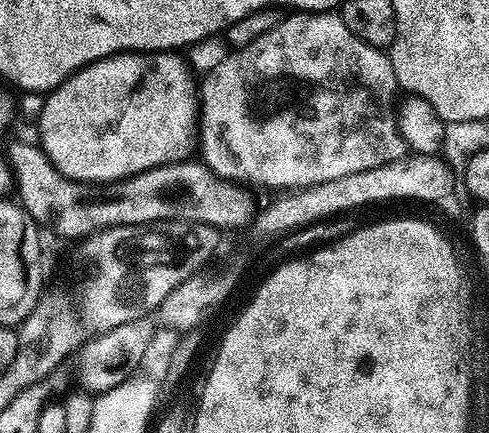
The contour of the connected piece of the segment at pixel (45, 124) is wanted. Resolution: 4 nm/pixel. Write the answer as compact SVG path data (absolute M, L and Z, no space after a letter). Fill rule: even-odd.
M176 51L166 53L115 53L113 57L90 63L86 68L78 70L73 77L67 77L57 89L51 90L43 98L43 101L44 106L40 109L40 138L38 138L38 144L44 150L45 155L52 160L55 168L62 171L62 175L66 175L75 181L91 181L93 183L121 181L124 177L133 177L142 171L153 169L159 165L172 165L175 161L187 161L193 156L194 146L198 141L198 81L187 60Z

